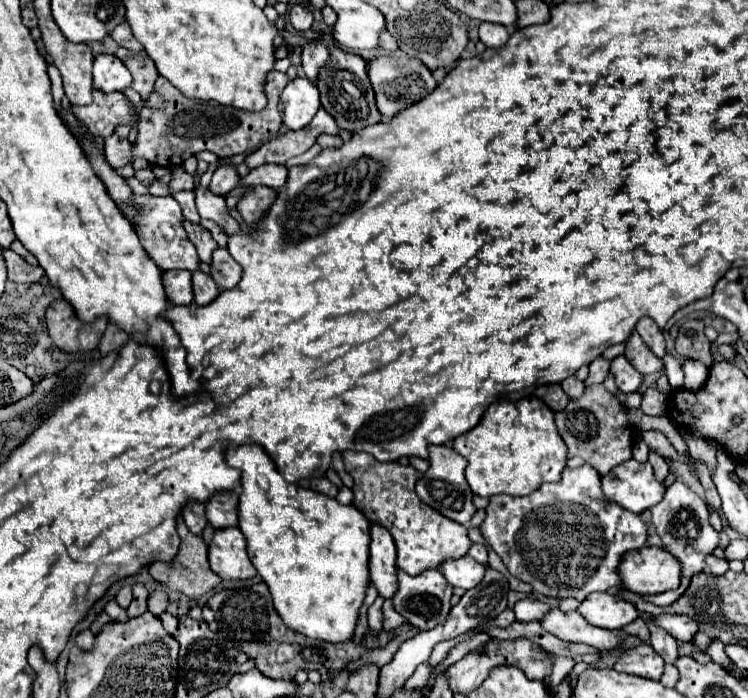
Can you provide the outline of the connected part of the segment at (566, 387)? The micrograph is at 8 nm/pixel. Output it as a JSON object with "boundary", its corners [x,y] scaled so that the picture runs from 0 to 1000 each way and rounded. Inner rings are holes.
{"boundary":[[[761,539],[758,544],[753,544],[750,553],[753,553],[753,562],[758,562],[758,567],[761,567],[763,573],[766,573],[766,570],[774,570],[774,567],[779,564],[779,559],[782,559],[779,547],[774,547],[769,539]]]}

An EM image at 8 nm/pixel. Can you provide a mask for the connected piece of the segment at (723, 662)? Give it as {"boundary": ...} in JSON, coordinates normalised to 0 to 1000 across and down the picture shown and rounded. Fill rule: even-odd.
{"boundary":[[[951,920],[951,926],[945,928],[945,937],[953,943],[953,948],[959,948],[961,954],[967,954],[967,957],[975,957],[977,954],[977,948],[975,948],[975,943],[969,940],[969,926],[964,923],[964,920]]]}

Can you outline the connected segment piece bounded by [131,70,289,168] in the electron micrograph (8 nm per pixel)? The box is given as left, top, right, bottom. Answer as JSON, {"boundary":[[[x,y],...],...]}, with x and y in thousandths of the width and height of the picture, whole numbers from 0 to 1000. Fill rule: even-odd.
{"boundary":[[[362,100],[354,117],[357,152],[346,160],[333,160],[333,158],[314,158],[309,152],[295,152],[290,146],[266,146],[263,140],[245,140],[245,135],[239,135],[239,129],[234,129],[234,123],[223,117],[223,112],[213,109],[207,117],[207,132],[213,132],[223,149],[221,155],[213,158],[189,155],[183,178],[183,201],[175,212],[178,229],[194,226],[202,238],[234,241],[242,238],[253,223],[266,221],[269,215],[279,215],[293,226],[301,226],[346,212],[352,203],[362,201],[376,183],[378,172],[370,149],[384,117],[386,117],[384,106]],[[253,160],[266,160],[266,163],[253,163]]]}

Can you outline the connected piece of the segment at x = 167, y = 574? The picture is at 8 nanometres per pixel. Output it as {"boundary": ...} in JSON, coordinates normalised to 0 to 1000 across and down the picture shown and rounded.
{"boundary":[[[242,739],[237,742],[237,762],[242,768],[242,782],[239,782],[239,794],[229,802],[229,805],[202,805],[199,808],[199,822],[223,837],[229,845],[239,845],[245,851],[250,851],[253,857],[266,857],[269,851],[274,851],[277,845],[287,842],[295,828],[279,814],[279,805],[277,805],[277,779],[271,777],[269,768],[263,765],[255,765],[250,759],[250,751],[242,745]]]}

